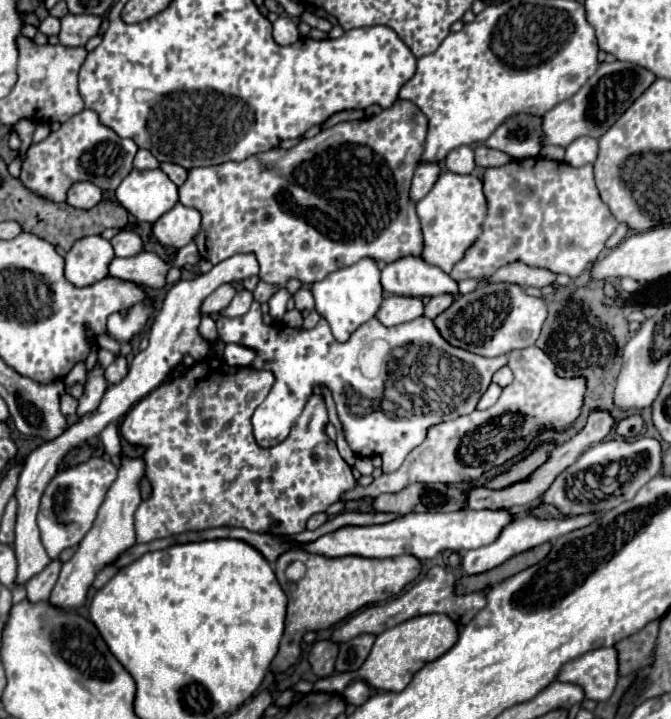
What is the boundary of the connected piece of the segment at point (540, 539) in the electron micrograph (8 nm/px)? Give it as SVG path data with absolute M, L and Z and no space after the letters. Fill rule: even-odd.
M588 512L588 514L576 516L572 520L560 520L560 524L540 524L540 520L532 520L532 518L524 516L524 520L516 520L516 524L508 524L508 528L504 528L504 532L500 534L500 540L496 540L494 544L482 546L482 548L476 548L476 550L468 550L462 558L462 570L464 570L464 574L470 574L470 576L488 572L488 570L504 564L506 560L510 560L512 556L516 556L520 552L526 552L534 546L540 546L544 542L550 542L550 540L562 536L562 534L568 534L572 530L578 530L578 528L584 528L588 524L592 524L600 516L602 516L602 512Z

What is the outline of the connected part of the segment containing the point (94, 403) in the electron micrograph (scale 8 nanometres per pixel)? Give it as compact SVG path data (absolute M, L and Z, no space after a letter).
M100 362L94 364L92 370L88 370L86 374L86 382L84 382L84 396L80 398L80 406L78 406L78 416L82 414L88 414L92 410L98 408L100 400L102 400L102 394L106 390L108 382L104 378L104 368Z

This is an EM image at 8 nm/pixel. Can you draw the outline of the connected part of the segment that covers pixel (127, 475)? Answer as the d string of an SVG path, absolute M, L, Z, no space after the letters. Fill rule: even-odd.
M122 458L120 470L118 470L118 478L112 484L112 488L106 494L104 504L100 506L100 516L94 524L94 528L88 532L88 536L84 536L84 540L80 542L78 550L74 552L74 556L62 566L58 582L48 598L48 602L54 608L60 610L76 610L80 606L84 606L86 602L86 594L96 578L96 574L114 564L118 560L120 554L124 554L128 548L132 548L136 544L136 536L134 536L134 512L140 504L140 492L138 492L138 482L144 474L144 462L142 458Z

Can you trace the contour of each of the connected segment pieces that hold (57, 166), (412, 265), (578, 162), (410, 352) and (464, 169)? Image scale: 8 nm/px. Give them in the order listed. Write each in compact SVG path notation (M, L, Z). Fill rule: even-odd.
M94 110L80 112L66 120L56 132L38 144L32 144L22 162L22 184L34 194L50 202L66 202L68 188L76 182L92 182L102 190L116 190L132 170L132 158L138 146L130 138L120 138L112 128L104 126ZM124 154L124 160L122 160Z
M402 256L382 270L382 288L398 296L438 296L444 292L456 294L458 286L440 268L426 264L418 256Z
M582 136L580 140L574 140L568 148L566 148L566 156L564 156L564 162L574 166L574 168L580 168L580 166L586 166L586 164L592 164L598 156L598 142L588 138L588 136Z
M254 302L250 306L250 310L240 318L218 316L216 326L218 326L218 336L224 344L234 342L234 344L254 348L258 356L252 362L252 366L268 368L276 376L276 384L272 386L268 398L256 408L256 412L252 416L252 426L254 426L254 436L256 436L258 446L276 446L282 440L286 440L292 424L296 422L296 416L300 416L306 400L312 394L312 386L326 384L334 396L334 402L338 408L338 418L344 426L344 434L346 434L346 440L348 440L352 452L358 456L364 456L364 458L380 456L384 474L400 468L400 464L412 452L412 448L416 448L424 440L428 426L452 420L462 414L470 414L476 408L480 396L490 386L492 374L496 370L500 370L502 366L506 366L506 362L508 362L506 354L496 356L496 358L484 358L484 356L476 356L468 350L450 346L446 340L440 338L436 326L426 316L420 316L412 322L398 324L392 328L388 328L388 326L380 324L380 320L372 318L366 324L362 324L352 334L352 338L344 344L334 340L330 326L324 318L312 330L290 328L286 324L266 326L262 322L258 302Z
M460 146L460 148L454 148L446 160L444 160L446 168L450 172L456 172L456 174L472 174L472 170L476 168L476 158L474 158L474 150L472 146Z

